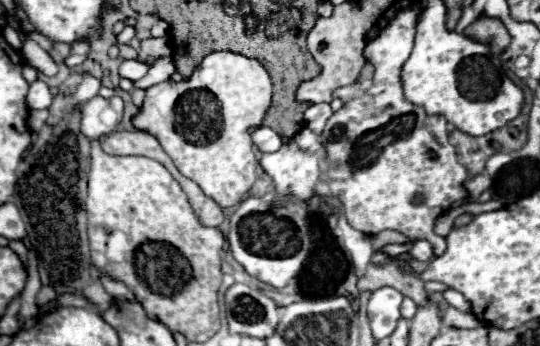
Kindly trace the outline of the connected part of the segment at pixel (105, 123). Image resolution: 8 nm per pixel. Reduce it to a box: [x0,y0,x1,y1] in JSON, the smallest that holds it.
[80,96,124,140]

